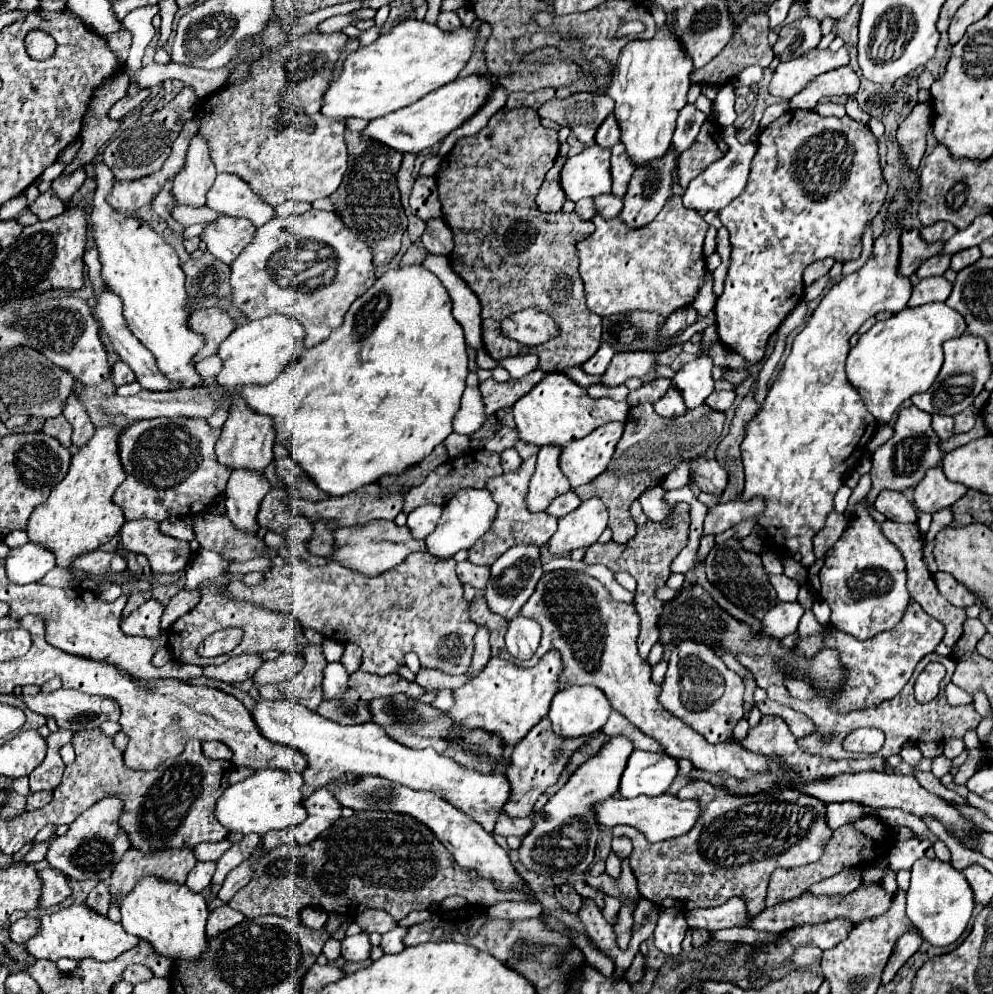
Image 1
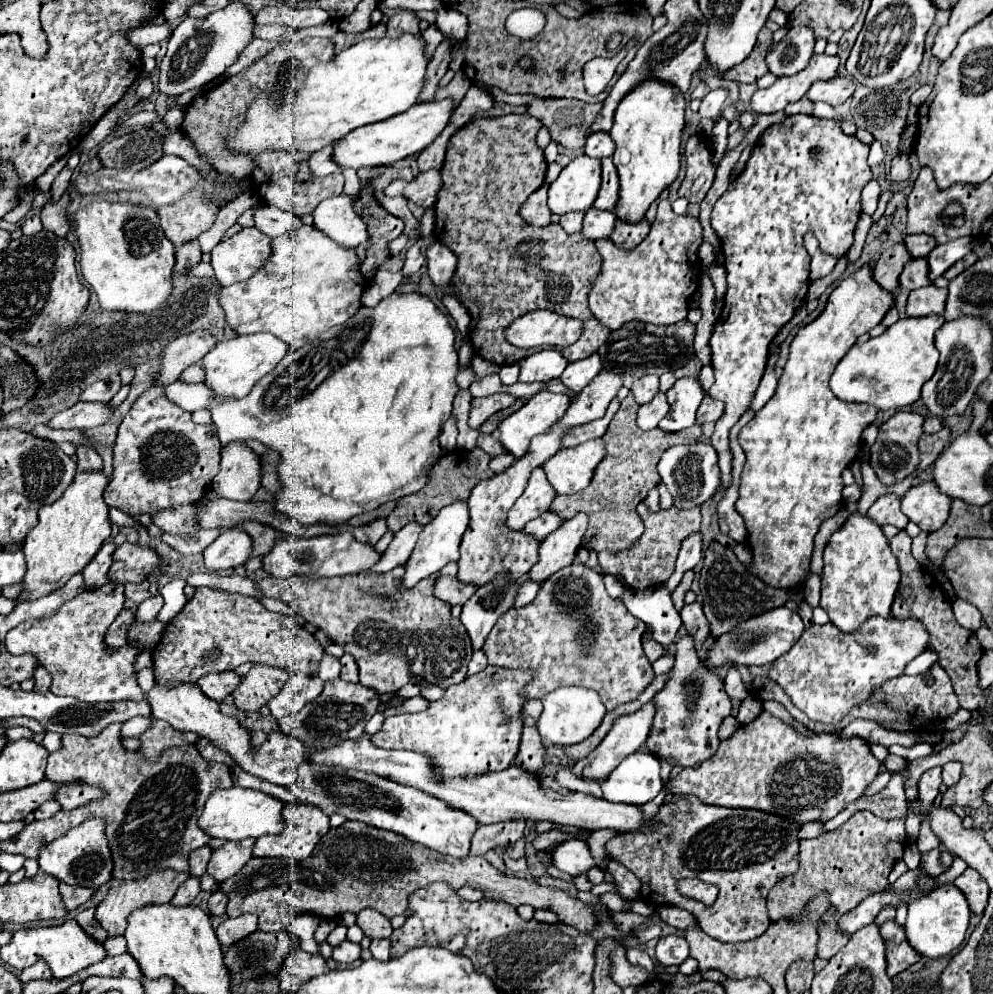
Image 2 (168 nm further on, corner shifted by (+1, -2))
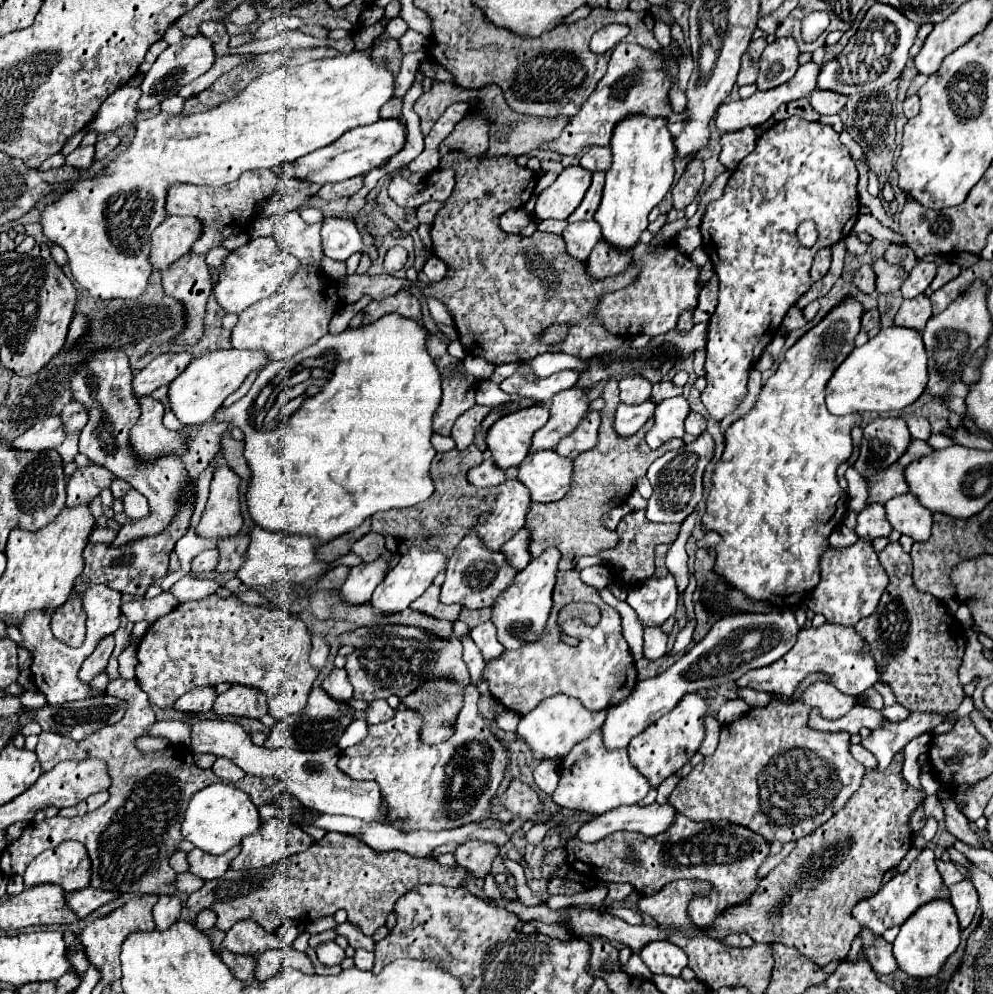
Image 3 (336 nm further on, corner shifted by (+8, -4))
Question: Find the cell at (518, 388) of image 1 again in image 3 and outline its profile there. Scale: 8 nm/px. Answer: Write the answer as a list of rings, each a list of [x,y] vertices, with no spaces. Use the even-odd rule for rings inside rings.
[[[475,405],[471,407],[469,411],[465,411],[453,425],[453,431],[451,431],[451,439],[455,441],[457,449],[463,451],[467,449],[471,443],[473,443],[473,437],[475,437],[475,431],[477,427],[481,425],[481,421],[487,417],[491,409],[489,407],[483,407],[483,405]]]

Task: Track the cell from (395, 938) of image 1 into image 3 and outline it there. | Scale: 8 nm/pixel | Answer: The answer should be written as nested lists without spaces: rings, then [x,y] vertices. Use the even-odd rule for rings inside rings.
[[[359,949],[359,951],[355,953],[353,961],[355,961],[355,967],[357,967],[357,969],[361,969],[361,971],[371,971],[371,967],[373,967],[373,953]]]

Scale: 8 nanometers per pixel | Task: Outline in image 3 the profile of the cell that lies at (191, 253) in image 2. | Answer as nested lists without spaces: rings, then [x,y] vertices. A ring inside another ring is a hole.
[[[195,253],[183,255],[183,259],[173,263],[161,275],[163,275],[163,289],[167,291],[167,295],[171,295],[173,299],[179,299],[185,305],[185,311],[187,311],[187,327],[183,329],[183,333],[179,333],[173,339],[173,343],[177,343],[177,345],[195,345],[195,343],[199,343],[199,335],[203,335],[203,317],[205,317],[205,311],[207,311],[209,293],[213,289],[211,273],[209,273],[209,267],[205,263],[205,257],[195,255]]]

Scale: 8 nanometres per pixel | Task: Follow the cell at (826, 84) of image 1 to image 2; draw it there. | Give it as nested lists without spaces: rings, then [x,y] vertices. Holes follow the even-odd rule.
[[[834,77],[832,81],[814,81],[814,85],[804,95],[810,101],[824,101],[830,105],[840,105],[854,93],[854,83],[848,77]]]

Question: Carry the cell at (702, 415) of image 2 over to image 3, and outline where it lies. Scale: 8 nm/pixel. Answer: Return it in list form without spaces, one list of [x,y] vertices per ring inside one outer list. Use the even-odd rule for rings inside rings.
[[[689,413],[689,417],[685,419],[685,433],[689,435],[701,435],[705,431],[705,417],[699,413]]]

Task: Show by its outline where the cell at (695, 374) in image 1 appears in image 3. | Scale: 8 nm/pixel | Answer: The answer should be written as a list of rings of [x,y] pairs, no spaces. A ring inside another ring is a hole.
[[[671,397],[657,405],[655,409],[655,425],[647,431],[647,445],[651,449],[659,449],[665,441],[673,437],[683,437],[683,421],[689,415],[689,403],[685,397]]]

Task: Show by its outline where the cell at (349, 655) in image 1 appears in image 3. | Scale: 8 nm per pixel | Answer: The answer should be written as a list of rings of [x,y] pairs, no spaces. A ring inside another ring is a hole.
[[[331,669],[331,673],[323,679],[321,687],[323,687],[323,691],[327,691],[327,695],[331,695],[331,699],[341,701],[341,703],[345,703],[353,697],[353,687],[347,681],[345,669]]]

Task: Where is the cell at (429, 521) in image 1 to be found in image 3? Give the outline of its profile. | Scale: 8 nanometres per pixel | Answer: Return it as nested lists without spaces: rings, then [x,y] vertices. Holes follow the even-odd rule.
[[[385,553],[383,557],[379,557],[373,563],[361,563],[357,567],[353,567],[349,577],[347,577],[347,581],[339,589],[341,599],[345,599],[347,605],[369,603],[373,589],[385,577],[385,569],[387,569],[389,557],[391,557],[391,553]]]

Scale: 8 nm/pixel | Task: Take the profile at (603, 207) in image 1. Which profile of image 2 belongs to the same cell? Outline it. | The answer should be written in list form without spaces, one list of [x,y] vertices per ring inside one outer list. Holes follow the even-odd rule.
[[[588,209],[586,217],[584,217],[582,233],[592,241],[602,239],[602,237],[610,237],[610,233],[614,229],[614,223],[616,223],[616,217],[614,217],[612,211]]]

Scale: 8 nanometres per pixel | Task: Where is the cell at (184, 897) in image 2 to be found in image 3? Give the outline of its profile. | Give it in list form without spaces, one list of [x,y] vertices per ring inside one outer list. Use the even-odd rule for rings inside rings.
[[[163,895],[163,897],[159,897],[159,901],[153,907],[155,929],[165,931],[175,921],[179,921],[179,913],[181,913],[181,901],[179,901],[177,895]]]

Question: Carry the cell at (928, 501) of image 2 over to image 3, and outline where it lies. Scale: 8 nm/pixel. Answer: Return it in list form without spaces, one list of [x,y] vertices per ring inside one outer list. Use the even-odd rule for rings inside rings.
[[[911,493],[889,499],[885,503],[885,513],[891,527],[913,541],[927,541],[931,535],[931,511],[919,505]]]

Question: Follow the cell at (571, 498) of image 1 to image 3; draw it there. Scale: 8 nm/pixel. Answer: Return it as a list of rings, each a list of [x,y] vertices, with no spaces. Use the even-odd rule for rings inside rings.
[[[521,529],[513,539],[509,539],[509,541],[501,547],[501,551],[503,551],[505,557],[507,557],[507,561],[511,561],[511,565],[517,569],[517,573],[523,571],[523,569],[527,567],[527,563],[531,561],[531,555],[529,555],[529,551],[527,551],[529,537],[531,537],[531,533],[529,533],[527,529]]]

